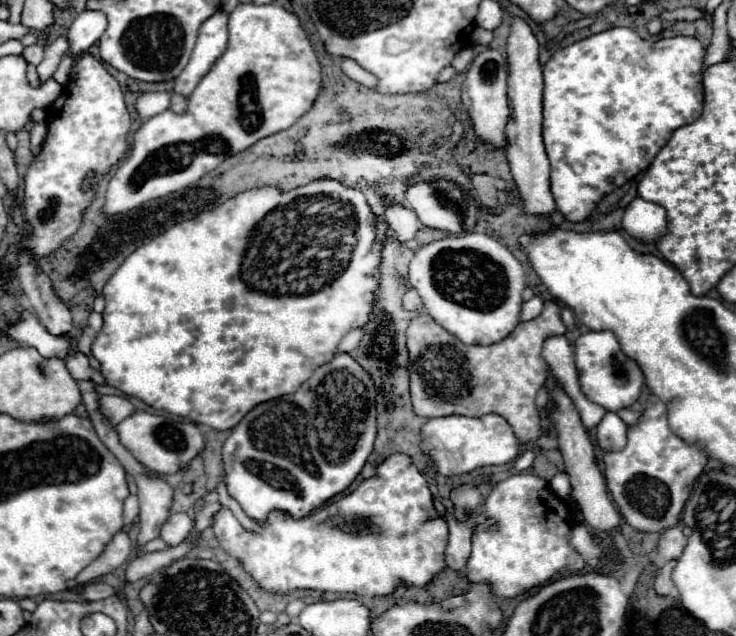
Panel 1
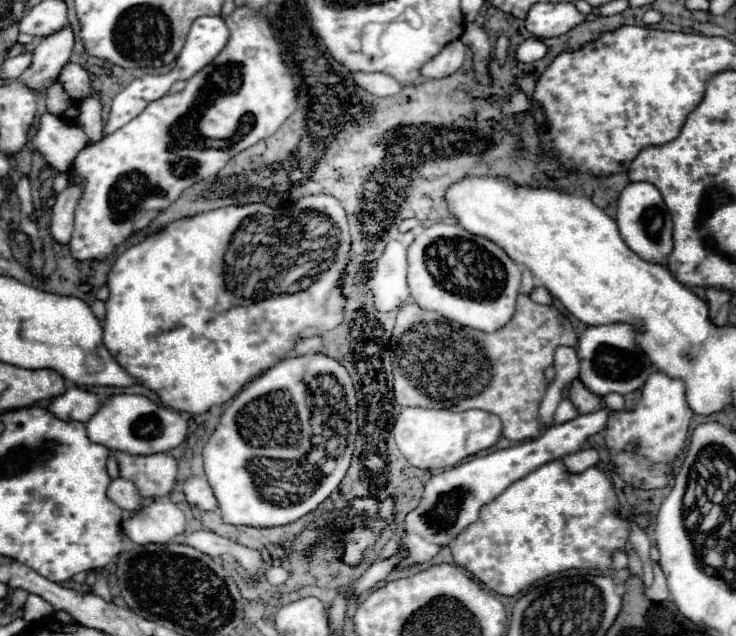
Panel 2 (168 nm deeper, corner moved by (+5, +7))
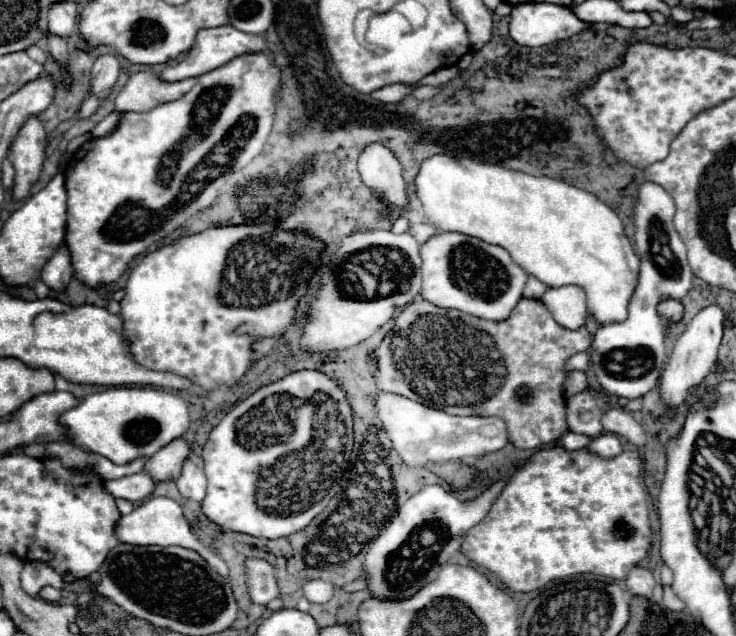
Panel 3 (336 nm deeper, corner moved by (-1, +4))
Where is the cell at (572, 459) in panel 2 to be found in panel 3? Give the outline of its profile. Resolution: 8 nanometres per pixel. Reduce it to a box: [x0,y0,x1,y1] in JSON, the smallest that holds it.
[589,433,623,457]

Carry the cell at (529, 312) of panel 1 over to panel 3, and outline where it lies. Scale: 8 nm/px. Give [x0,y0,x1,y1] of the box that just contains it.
[541,285,589,331]

